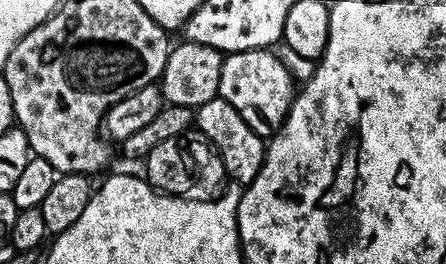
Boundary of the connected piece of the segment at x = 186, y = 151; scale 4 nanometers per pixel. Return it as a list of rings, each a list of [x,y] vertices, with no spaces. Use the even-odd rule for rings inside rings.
[[[190,130],[159,142],[149,156],[144,157],[144,175],[150,186],[166,196],[178,196],[184,200],[212,200],[226,187],[227,177],[223,158],[213,143],[202,132]]]

